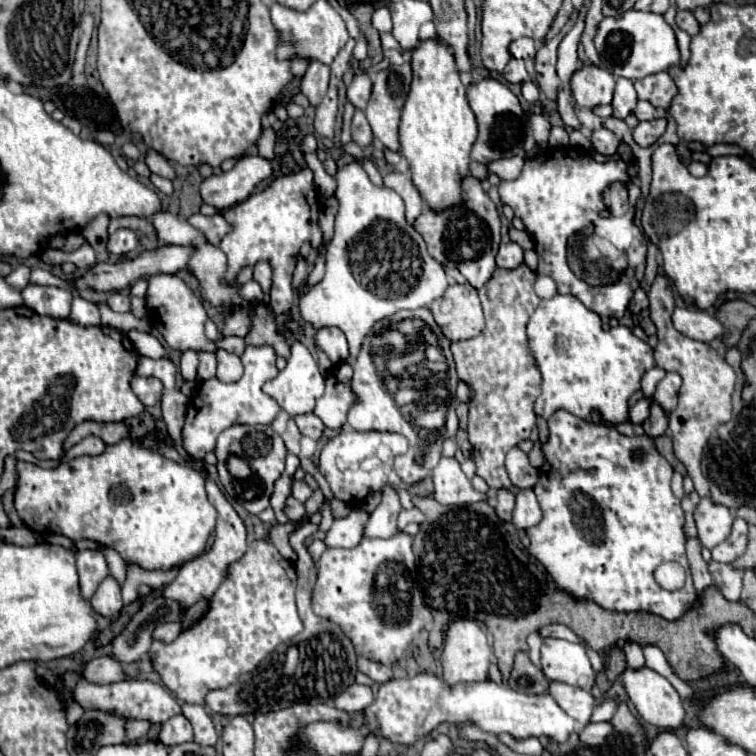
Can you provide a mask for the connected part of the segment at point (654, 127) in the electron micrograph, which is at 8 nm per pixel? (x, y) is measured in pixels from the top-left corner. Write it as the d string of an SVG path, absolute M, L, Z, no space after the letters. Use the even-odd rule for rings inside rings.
M655 119L655 121L639 123L639 125L633 129L635 143L641 145L641 147L649 147L649 145L653 145L653 143L665 133L665 125L667 125L665 119Z

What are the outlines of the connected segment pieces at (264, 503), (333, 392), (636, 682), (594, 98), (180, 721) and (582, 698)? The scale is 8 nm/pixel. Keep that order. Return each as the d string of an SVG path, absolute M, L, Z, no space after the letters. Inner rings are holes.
M233 425L229 429L225 429L219 439L217 439L217 447L215 447L215 455L217 455L217 469L219 469L219 479L221 485L225 487L225 493L229 497L233 497L237 503L241 503L249 513L257 515L263 509L269 507L269 499L273 495L273 483L283 475L285 471L285 445L283 439L279 437L279 433L275 433L269 425ZM229 455L237 455L241 459L247 461L247 465L251 467L255 479L259 481L259 485L255 487L255 491L249 487L245 487L245 483L237 485L237 481L231 477L231 473L227 471L227 459ZM247 491L251 491L249 499L245 497Z
M335 365L327 375L327 389L321 399L317 399L315 415L329 429L339 429L347 421L347 411L355 401L351 391L351 365Z
M627 667L619 681L633 701L639 715L657 727L677 729L685 721L683 701L679 699L673 685L649 667L631 669Z
M583 65L583 69L573 73L571 77L571 91L579 107L593 109L597 105L609 105L613 89L615 89L613 75L595 65Z
M175 715L169 721L165 721L161 725L159 741L165 743L167 747L185 743L185 741L193 741L193 727L191 727L189 719L185 719L185 715Z
M549 683L549 693L557 701L557 705L575 721L581 725L587 725L591 719L591 713L597 705L595 697L589 691L583 691L579 687L571 687L565 683Z

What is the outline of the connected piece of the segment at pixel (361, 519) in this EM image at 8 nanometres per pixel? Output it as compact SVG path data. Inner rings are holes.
M353 509L345 519L337 519L327 533L327 547L357 547L363 539L363 529L367 521L369 513L363 509Z

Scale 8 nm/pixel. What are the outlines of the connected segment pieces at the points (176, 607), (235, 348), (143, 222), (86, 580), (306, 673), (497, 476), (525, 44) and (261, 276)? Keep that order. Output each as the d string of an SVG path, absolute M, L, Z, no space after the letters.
M157 597L145 603L127 623L127 627L111 641L113 657L121 663L135 663L149 651L153 643L153 629L163 621L177 621L183 617L179 603Z
M225 337L217 345L223 347L225 351L229 351L229 353L235 353L235 355L241 355L243 349L245 349L245 341L241 337Z
M119 217L119 219L111 219L108 226L108 232L111 234L119 228L135 229L145 234L151 241L156 240L156 234L153 226L144 218L141 217Z
M87 549L77 553L77 571L81 581L81 593L85 599L91 599L99 583L109 575L105 555L97 549Z
M305 523L301 529L297 529L293 535L291 535L291 547L297 551L299 555L299 561L297 561L297 611L299 611L299 617L303 621L303 631L291 639L289 643L281 645L279 649L289 649L289 659L285 659L285 651L283 651L283 657L275 659L275 663L267 661L267 663L261 663L261 669L255 669L251 673L247 673L243 679L239 679L235 685L227 687L227 689L219 689L219 691L211 691L207 695L207 707L213 711L213 713L223 713L223 715L247 715L247 713L267 713L267 711L277 711L277 709L285 709L285 707L291 707L295 703L329 703L331 699L335 699L337 695L341 695L341 691L345 691L349 685L355 683L355 673L357 673L357 655L355 655L355 649L351 645L351 641L341 633L341 629L331 623L331 621L323 621L321 617L317 617L313 611L311 611L311 591L313 591L313 585L315 585L315 579L317 579L317 567L313 565L311 561L311 555L307 553L307 547L305 547L305 539L309 539L319 527L313 525L313 523Z
M525 263L513 271L497 267L489 283L479 289L481 305L485 311L485 331L481 335L451 343L451 351L457 365L457 375L473 389L469 401L469 441L473 445L473 461L477 475L493 489L511 489L511 479L505 471L505 455L519 441L529 439L535 427L533 403L541 393L541 373L529 351L527 321L539 305L539 297L533 291L537 275Z
M528 37L515 40L509 45L511 56L521 57L524 59L527 72L531 77L535 76L534 58L536 51L533 39L529 39Z
M261 261L261 263L255 263L255 265L253 265L253 281L257 281L257 283L261 285L263 293L269 293L271 283L273 283L271 277L273 277L273 269L271 269L269 263Z

